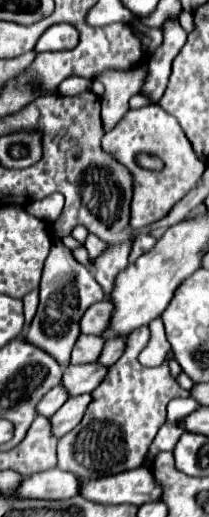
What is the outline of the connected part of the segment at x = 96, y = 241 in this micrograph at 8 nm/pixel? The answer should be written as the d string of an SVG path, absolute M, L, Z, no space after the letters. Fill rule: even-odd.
M88 234L88 238L86 238L86 250L88 250L88 254L90 254L90 268L92 268L92 260L106 248L106 244L98 238L98 236L94 236L94 234Z

